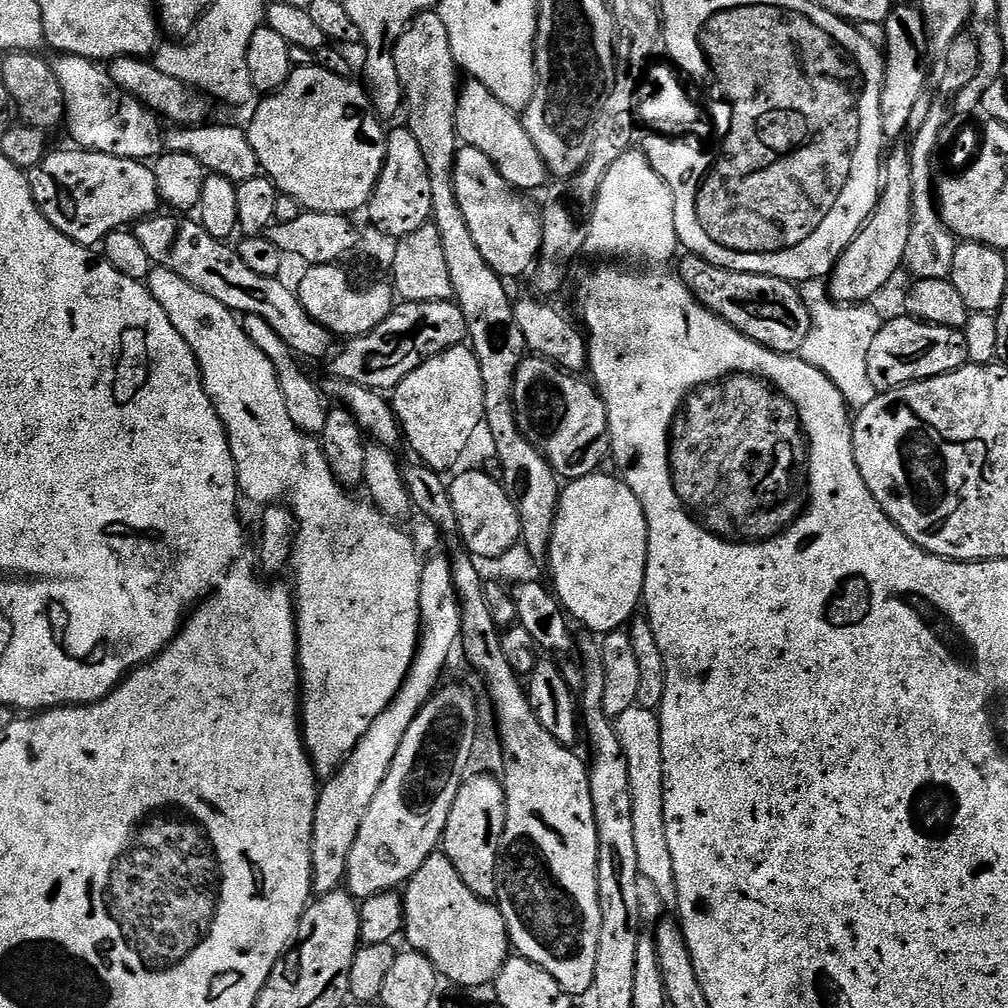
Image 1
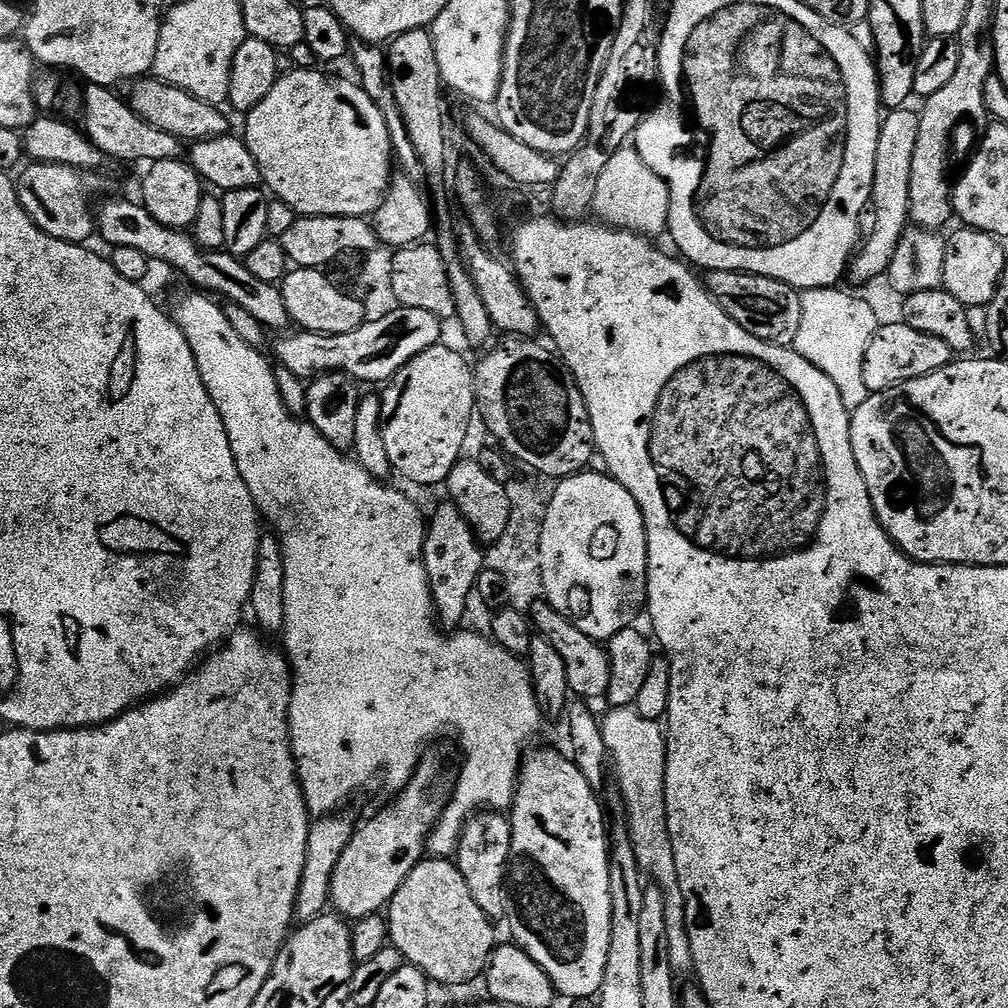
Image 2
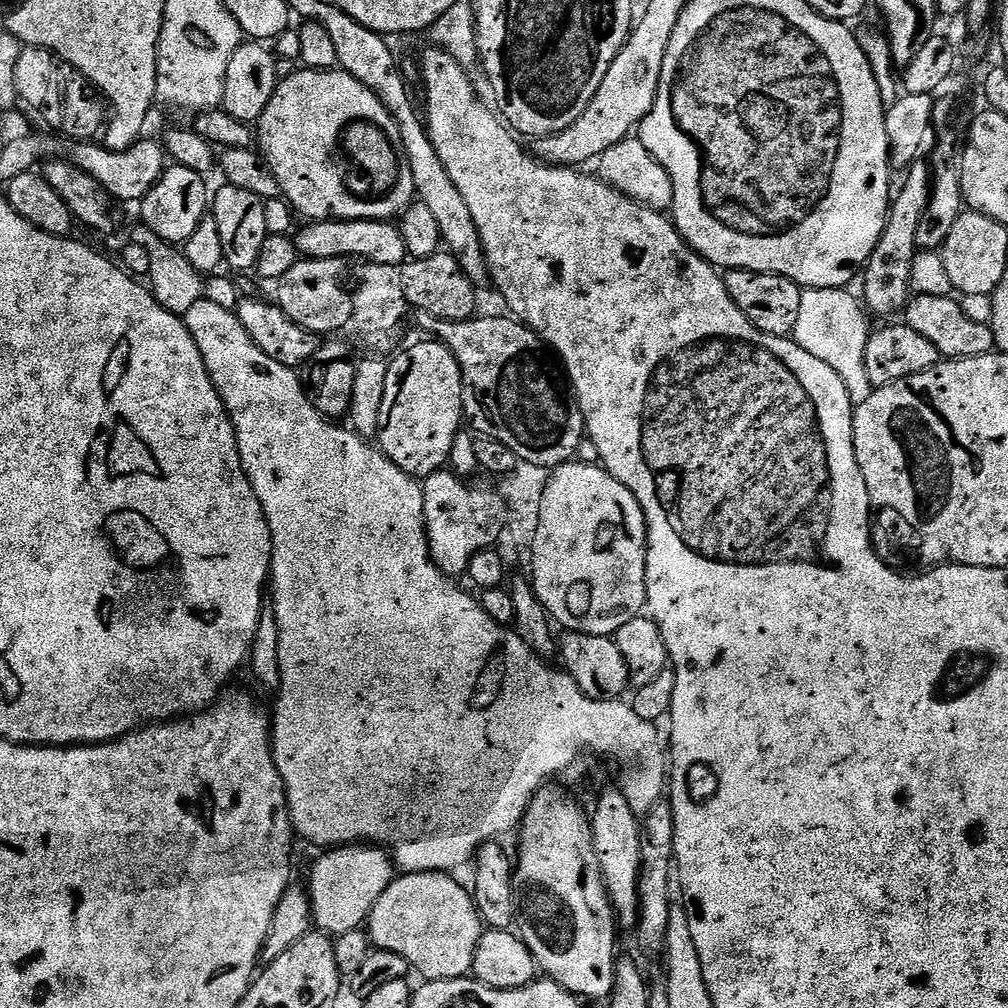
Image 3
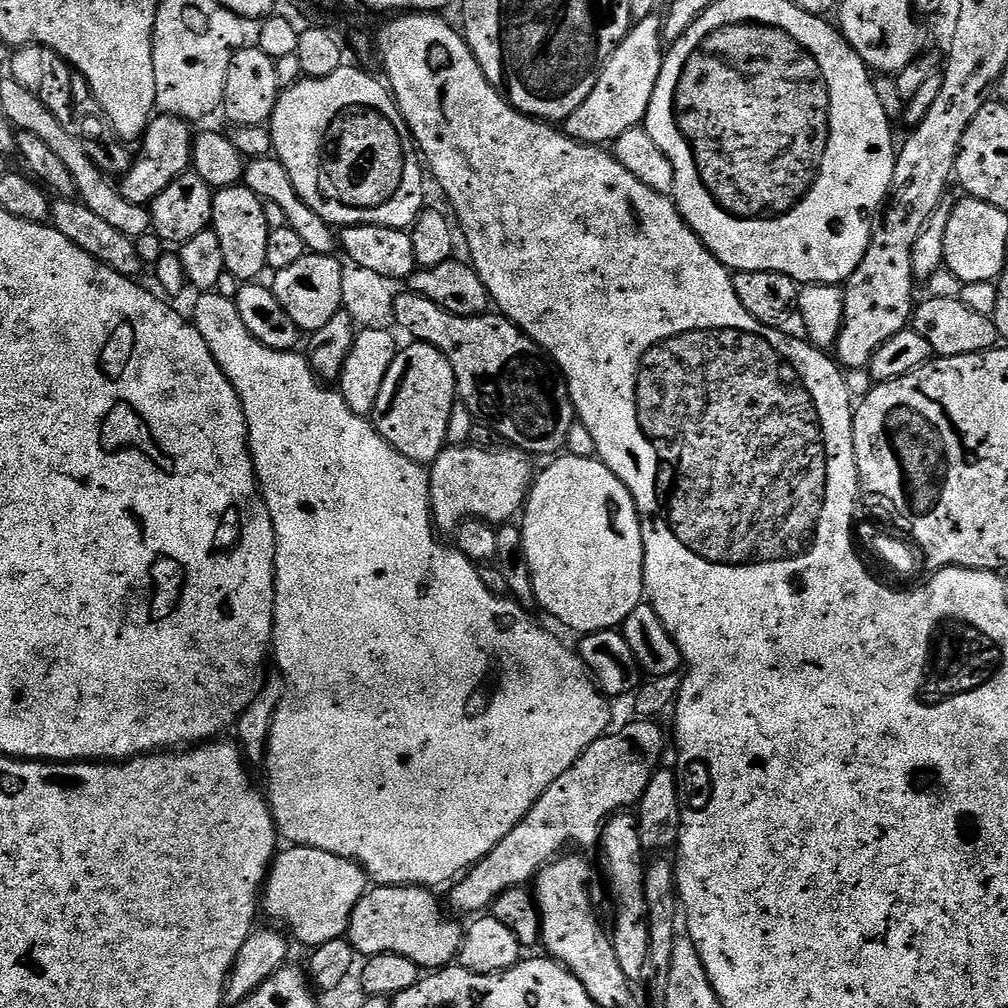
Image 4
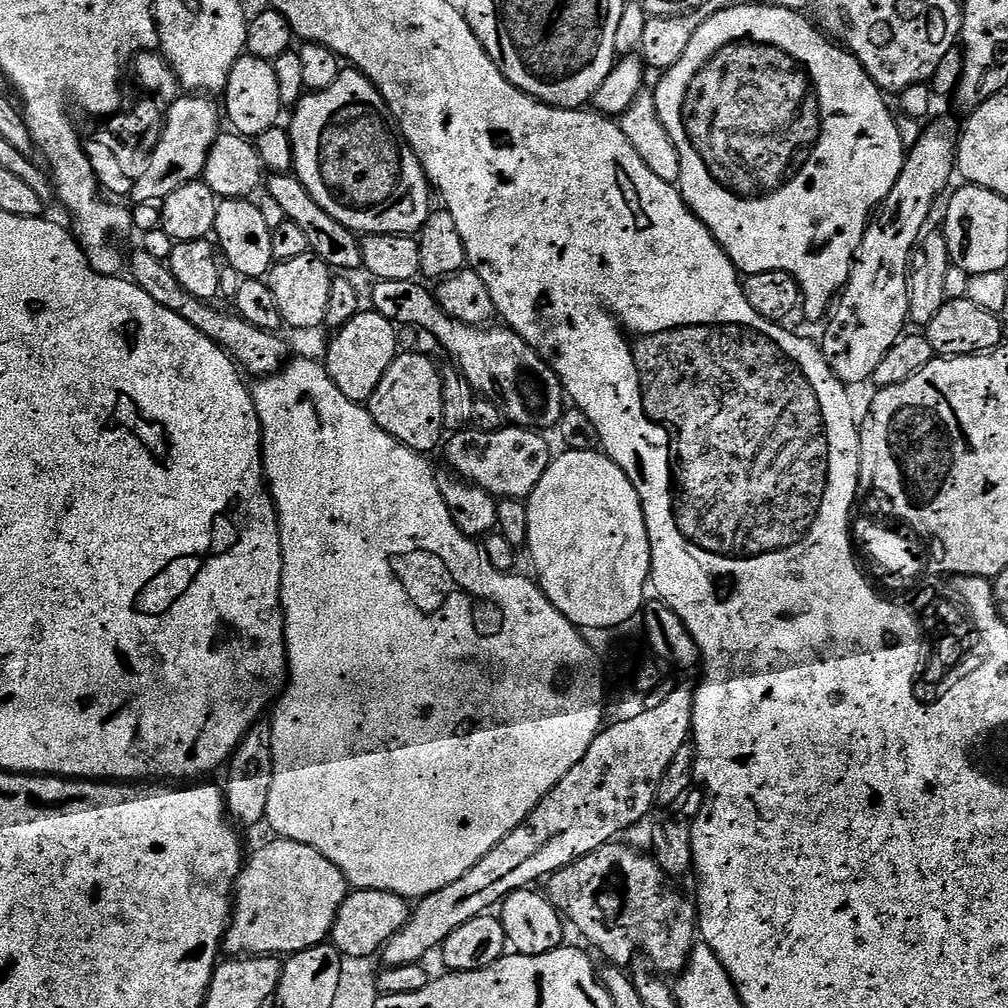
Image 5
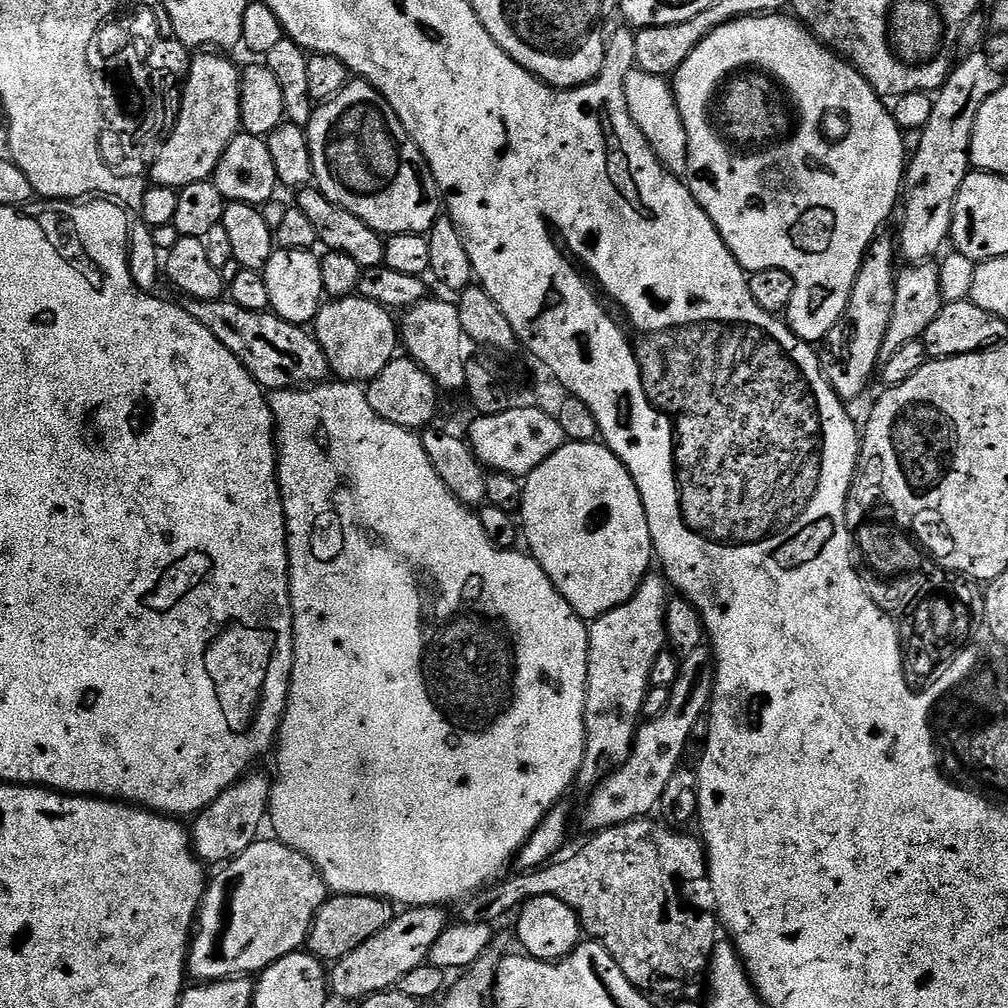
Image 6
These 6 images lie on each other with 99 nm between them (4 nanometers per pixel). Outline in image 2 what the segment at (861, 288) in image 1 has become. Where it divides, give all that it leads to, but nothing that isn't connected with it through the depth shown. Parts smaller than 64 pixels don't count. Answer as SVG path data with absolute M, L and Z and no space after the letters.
M905 106L902 108L893 108L891 111L887 113L880 121L880 133L878 134L878 154L874 154L874 186L872 187L872 199L870 201L871 211L874 210L874 224L872 226L872 232L870 234L870 238L857 249L855 256L852 258L849 263L849 271L848 278L849 281L852 280L853 285L859 286L861 284L865 284L872 280L881 279L886 273L890 266L890 262L893 261L894 258L894 250L897 249L898 242L901 241L901 236L904 233L905 229L909 225L909 206L908 199L910 198L910 166L914 163L914 145L918 143L918 130L920 129L920 117L917 115L915 111L911 112L911 107Z

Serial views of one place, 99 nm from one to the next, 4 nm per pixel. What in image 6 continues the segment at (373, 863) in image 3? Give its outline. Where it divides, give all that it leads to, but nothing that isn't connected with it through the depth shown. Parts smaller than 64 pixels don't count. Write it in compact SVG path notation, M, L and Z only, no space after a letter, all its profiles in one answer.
M261 838L256 840L246 850L242 850L242 854L238 854L234 859L229 860L227 864L219 869L220 872L216 877L207 881L204 889L204 897L200 903L200 915L197 919L192 937L192 943L188 950L188 972L196 975L195 979L200 982L211 982L214 980L231 980L233 978L248 978L253 974L259 974L264 969L269 968L274 962L278 962L278 958L286 958L286 954L291 952L299 952L307 945L308 935L312 929L312 921L315 920L318 910L325 902L328 901L330 889L326 881L322 878L322 874L314 866L314 862L310 862L310 858L306 858L298 850L294 850L290 846L286 846L281 840L275 838Z

